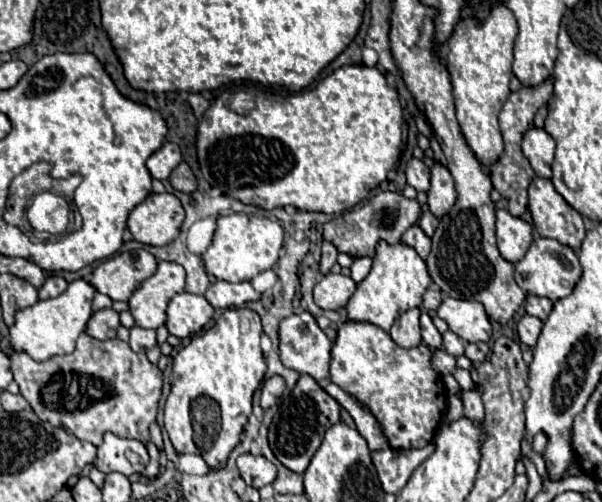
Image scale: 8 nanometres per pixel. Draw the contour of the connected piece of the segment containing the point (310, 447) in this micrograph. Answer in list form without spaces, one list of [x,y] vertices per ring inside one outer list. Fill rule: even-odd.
[[[302,374],[292,390],[292,394],[280,404],[278,414],[272,418],[272,424],[268,428],[268,442],[274,452],[274,456],[292,472],[304,474],[308,468],[314,452],[318,450],[324,432],[334,426],[340,420],[340,404],[316,384],[314,378],[308,374]]]

